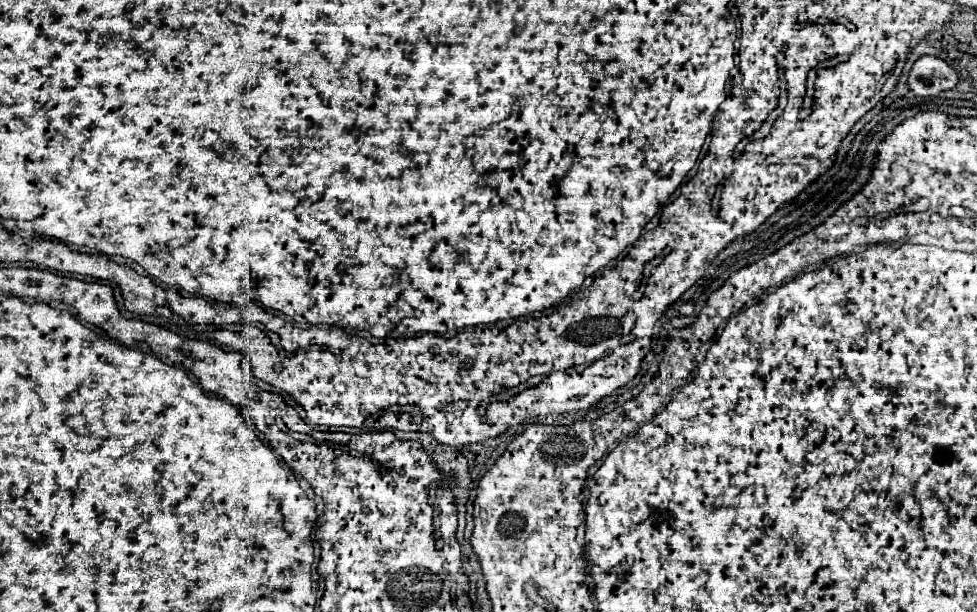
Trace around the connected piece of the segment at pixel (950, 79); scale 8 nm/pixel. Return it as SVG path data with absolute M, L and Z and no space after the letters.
M922 55L910 69L908 87L918 97L936 97L940 91L952 89L958 83L956 71L942 59Z

